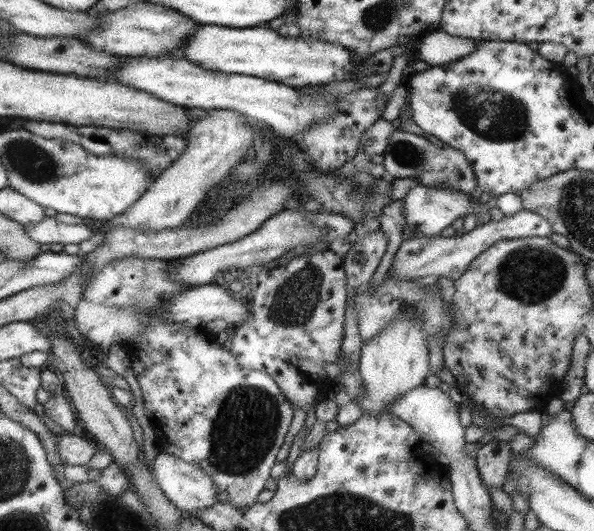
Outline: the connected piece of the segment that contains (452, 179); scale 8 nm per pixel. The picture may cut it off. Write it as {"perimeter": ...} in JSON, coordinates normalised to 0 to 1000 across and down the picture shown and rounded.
{"perimeter":[[[662,245],[652,260],[652,275],[645,286],[645,305],[648,324],[658,328],[658,335],[695,335],[699,347],[709,350],[746,350],[746,354],[763,354],[783,365],[793,365],[796,354],[803,350],[796,320],[783,294],[776,294],[766,279],[746,271],[746,279],[736,279],[719,267],[719,260],[699,256],[692,249],[678,245]]]}

